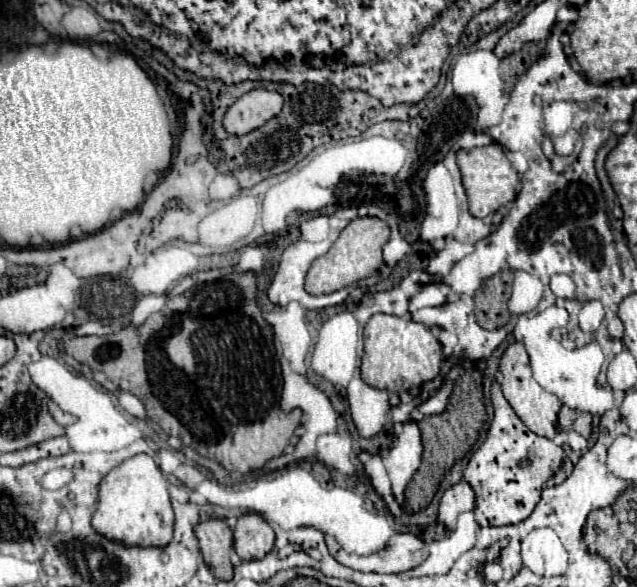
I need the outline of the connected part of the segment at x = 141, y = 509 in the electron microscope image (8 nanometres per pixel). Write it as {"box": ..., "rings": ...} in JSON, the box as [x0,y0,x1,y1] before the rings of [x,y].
{"box":[93,454,173,546],"rings":[[[137,454],[113,468],[101,482],[99,508],[93,516],[93,528],[129,546],[165,546],[173,536],[173,510],[169,502],[169,480],[147,454]]]}

